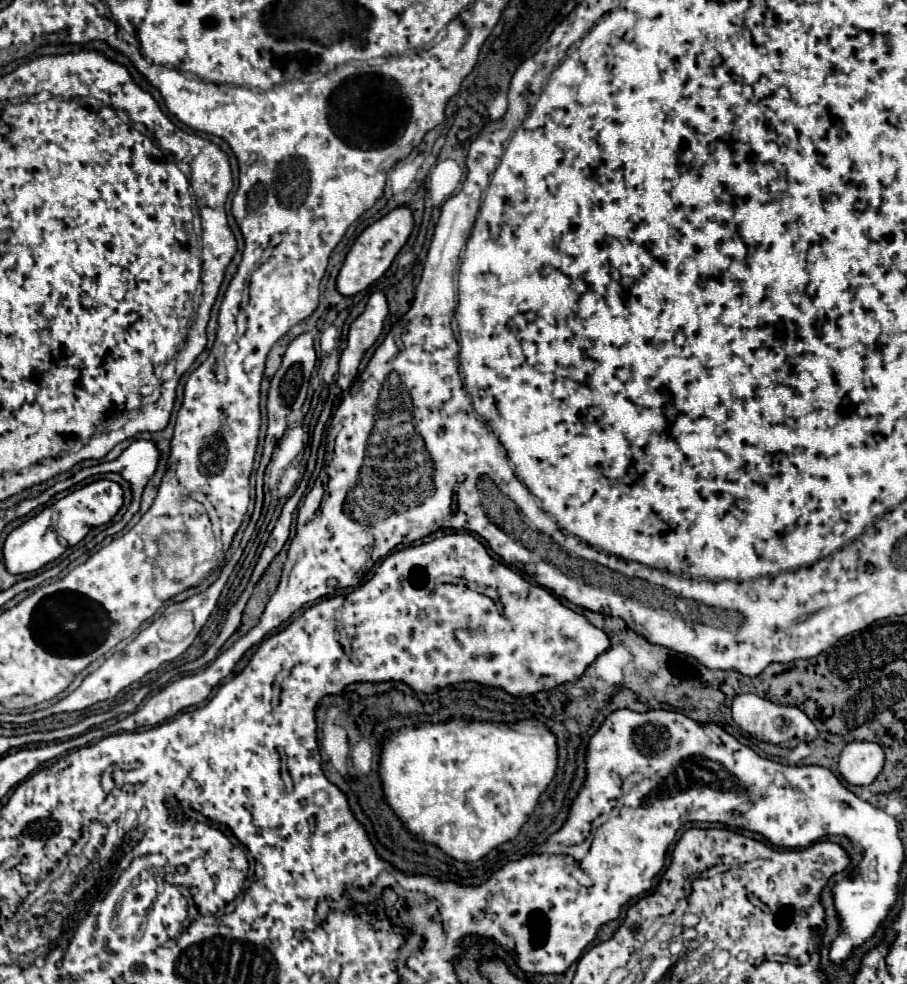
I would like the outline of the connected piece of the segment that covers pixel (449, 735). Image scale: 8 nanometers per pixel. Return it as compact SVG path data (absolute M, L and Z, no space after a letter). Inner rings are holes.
M451 719L449 723L443 725L421 725L415 729L401 729L393 735L389 735L385 747L383 747L383 755L381 755L381 779L385 785L385 797L387 803L391 805L391 809L395 811L395 815L407 825L409 831L413 831L415 835L419 835L419 839L435 843L437 847L441 847L447 855L451 855L457 861L465 861L465 863L473 863L481 857L485 857L493 847L497 847L499 843L505 843L509 839L513 839L519 833L519 827L527 821L527 817L533 813L539 795L545 791L545 787L549 785L549 781L553 779L557 769L557 743L555 737L549 733L549 729L533 719L523 721L523 723L511 723L511 725L497 725L497 723L469 723L469 721L455 721Z

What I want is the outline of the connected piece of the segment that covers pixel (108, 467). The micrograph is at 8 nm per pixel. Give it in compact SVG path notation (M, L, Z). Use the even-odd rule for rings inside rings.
M137 439L137 441L133 441L133 443L119 455L119 459L115 459L115 461L111 461L111 463L99 463L99 465L95 465L95 467L89 467L89 477L91 477L91 473L107 473L107 471L121 473L121 475L131 483L133 501L119 523L107 527L107 529L101 531L99 535L94 537L84 547L74 550L70 554L70 562L92 549L95 545L101 543L105 537L115 535L124 529L133 515L139 511L141 493L143 493L145 485L149 483L149 479L155 475L159 457L161 457L161 451L157 449L157 445L155 445L153 441Z

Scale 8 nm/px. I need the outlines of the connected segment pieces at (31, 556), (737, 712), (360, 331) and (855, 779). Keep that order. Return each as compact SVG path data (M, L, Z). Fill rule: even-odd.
M109 479L93 481L77 491L71 491L57 503L45 507L17 529L13 529L3 545L3 559L9 573L33 573L57 559L69 547L77 545L93 527L109 523L123 507L123 489L119 483Z
M743 693L733 699L733 721L747 731L749 735L779 745L779 747L797 747L799 743L809 743L819 735L817 727L807 715L796 707L776 705L756 694Z
M375 291L367 301L365 311L349 325L349 343L339 359L337 385L341 389L347 389L357 377L359 363L365 351L379 339L387 313L389 309L387 309L385 295L381 291Z
M853 741L845 745L839 759L839 773L851 785L869 785L885 763L883 747L873 741Z

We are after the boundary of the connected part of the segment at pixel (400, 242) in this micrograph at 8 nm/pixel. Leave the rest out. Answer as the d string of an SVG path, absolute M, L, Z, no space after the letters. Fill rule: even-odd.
M399 205L393 211L389 211L385 217L377 219L373 225L369 225L353 243L349 249L343 267L337 277L337 289L341 295L351 297L363 289L367 289L371 283L375 283L393 263L401 247L407 243L409 235L413 231L413 211L407 205Z

